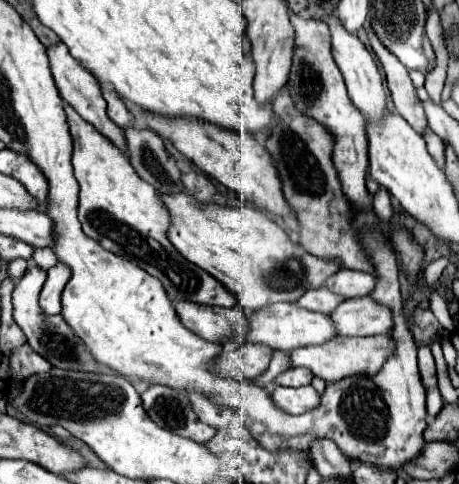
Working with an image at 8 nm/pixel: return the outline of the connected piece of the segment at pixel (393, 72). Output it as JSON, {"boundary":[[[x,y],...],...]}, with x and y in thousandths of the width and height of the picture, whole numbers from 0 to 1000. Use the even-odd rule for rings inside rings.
{"boundary":[[[802,56],[797,60],[806,72],[806,89],[810,101],[819,110],[819,118],[828,122],[837,147],[841,147],[841,167],[845,167],[845,184],[854,196],[854,209],[867,225],[867,233],[915,275],[924,279],[932,267],[932,246],[919,221],[919,209],[906,196],[906,184],[898,176],[898,163],[889,155],[889,143],[819,81],[815,64]]]}

